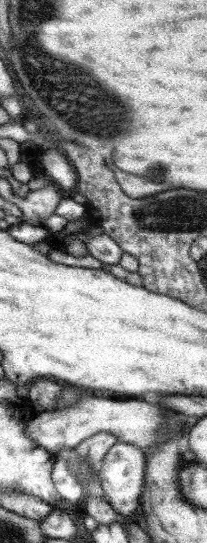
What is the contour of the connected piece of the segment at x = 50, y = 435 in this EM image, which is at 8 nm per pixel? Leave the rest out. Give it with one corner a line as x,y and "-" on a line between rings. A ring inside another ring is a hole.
85,397
83,401
79,399
70,407
43,411
34,415
24,427
24,435
35,445
43,447
55,456
60,456
97,433
109,433
118,442
137,446
143,450
143,455
147,456
149,452
153,453
153,446
168,439
170,432
164,429
165,422
167,422
167,415
163,415
163,411
157,405
149,405
135,399
113,401
101,397

